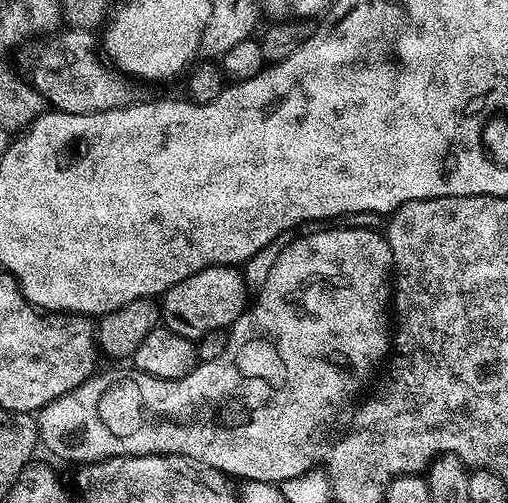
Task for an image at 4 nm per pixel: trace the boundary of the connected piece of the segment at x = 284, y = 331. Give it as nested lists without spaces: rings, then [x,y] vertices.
[[[318,227],[315,233],[306,233],[303,237],[295,236],[284,251],[280,251],[280,259],[268,271],[268,283],[257,290],[258,302],[251,304],[245,313],[236,318],[228,332],[228,347],[220,359],[203,361],[188,375],[179,381],[156,379],[147,373],[129,371],[130,373],[106,373],[95,375],[72,392],[65,393],[60,399],[48,403],[43,409],[37,410],[36,420],[38,434],[44,449],[55,453],[62,461],[78,461],[89,463],[103,461],[109,457],[139,457],[149,453],[179,453],[192,459],[200,459],[200,463],[208,463],[216,467],[231,479],[242,477],[243,482],[268,481],[281,483],[296,475],[304,475],[311,469],[321,466],[327,460],[332,449],[330,436],[334,433],[334,424],[338,416],[350,405],[350,400],[369,383],[378,368],[383,368],[388,354],[392,349],[392,270],[394,260],[390,245],[378,229],[330,229],[334,227]]]

